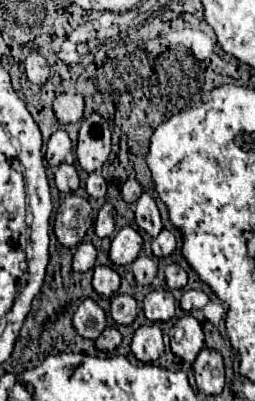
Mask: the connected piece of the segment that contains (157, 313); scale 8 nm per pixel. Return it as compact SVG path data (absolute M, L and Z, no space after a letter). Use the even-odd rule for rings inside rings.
M151 290L143 300L145 318L151 322L169 320L175 316L175 298L171 290Z

